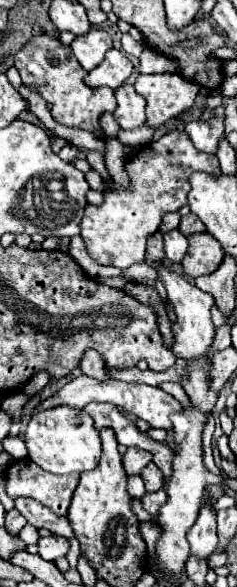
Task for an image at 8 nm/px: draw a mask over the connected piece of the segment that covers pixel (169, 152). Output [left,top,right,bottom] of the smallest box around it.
[79,132,221,268]

